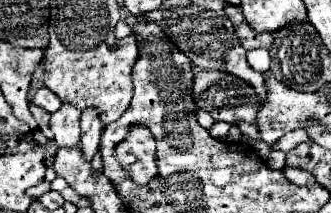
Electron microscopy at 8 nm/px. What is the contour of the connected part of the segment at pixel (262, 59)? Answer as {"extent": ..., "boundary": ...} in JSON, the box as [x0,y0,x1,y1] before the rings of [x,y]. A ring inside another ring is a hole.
{"extent":[248,48,270,72],"boundary":[[[262,48],[250,50],[248,52],[248,62],[250,62],[250,66],[254,66],[254,70],[266,72],[270,68],[270,54],[268,54],[268,50],[262,50]]]}

